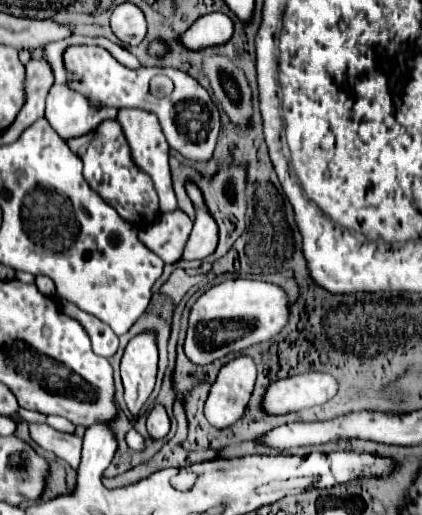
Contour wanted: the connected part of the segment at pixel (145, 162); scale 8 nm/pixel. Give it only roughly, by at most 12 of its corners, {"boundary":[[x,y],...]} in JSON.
{"boundary":[[120,109],[118,121],[134,163],[146,171],[160,211],[178,207],[170,147],[158,117]]}

